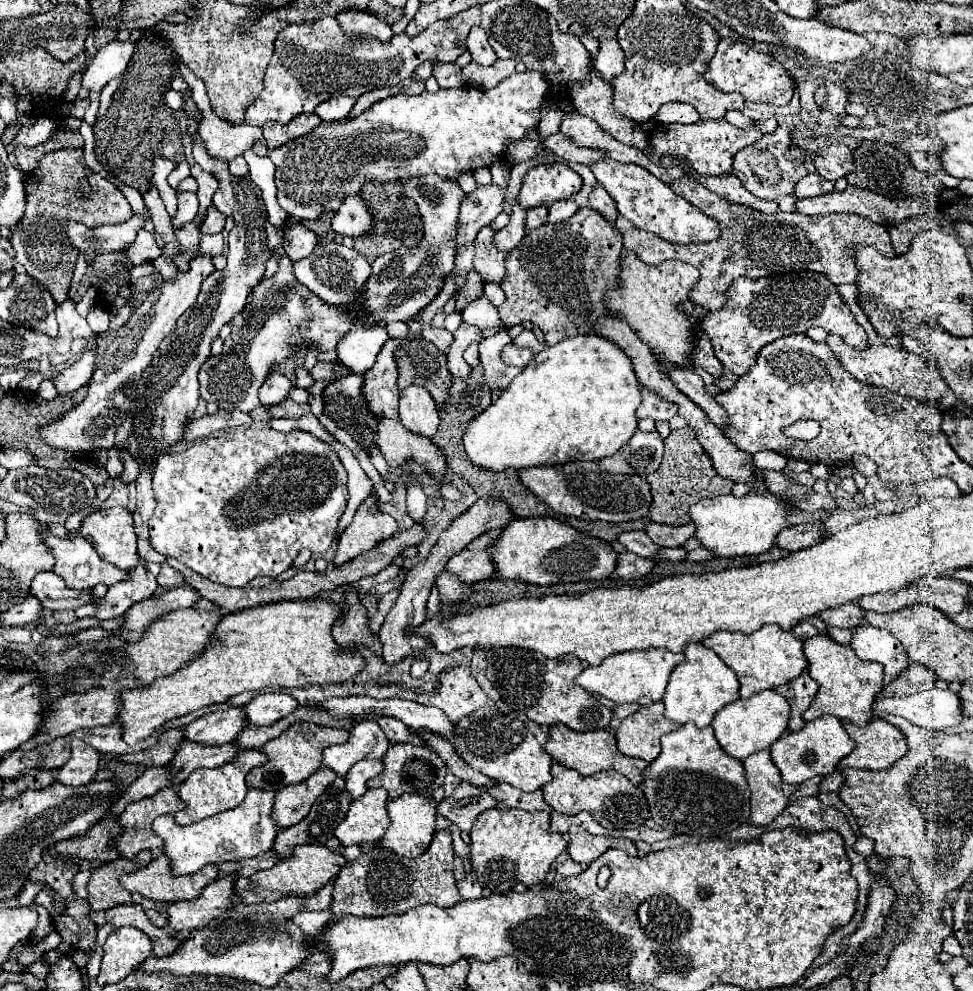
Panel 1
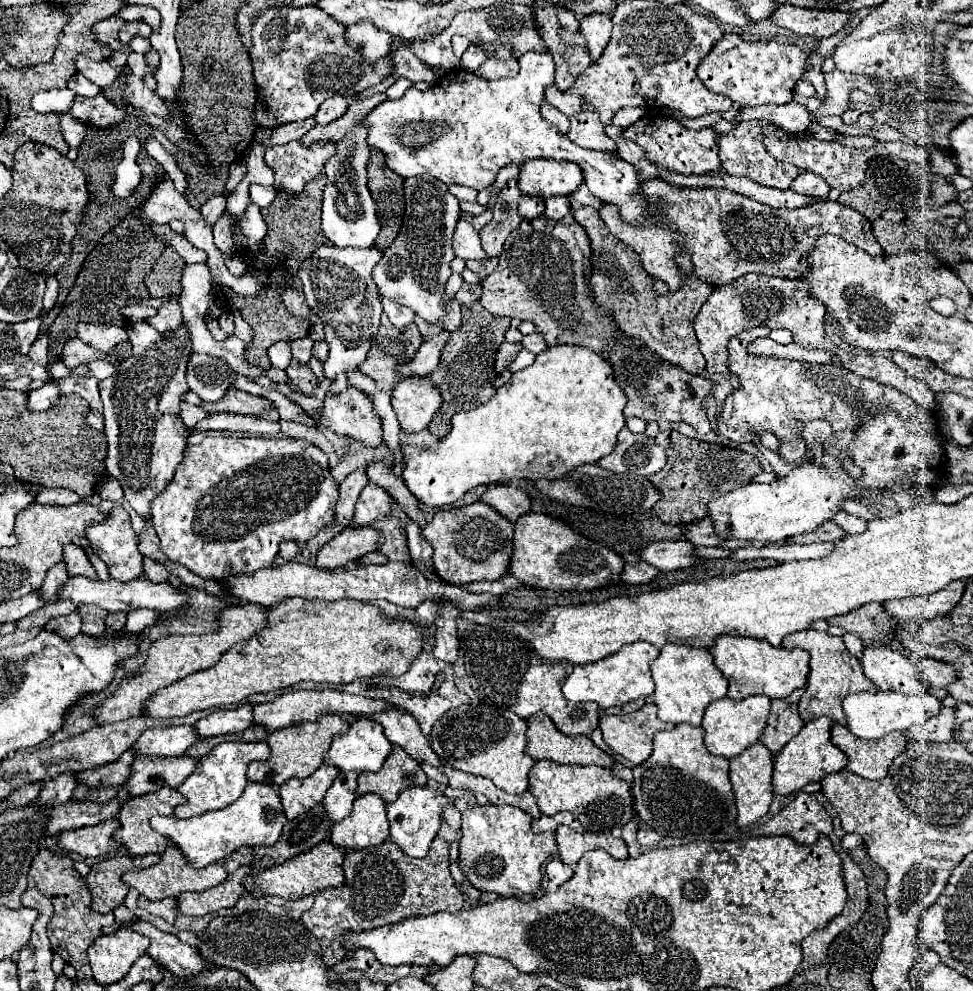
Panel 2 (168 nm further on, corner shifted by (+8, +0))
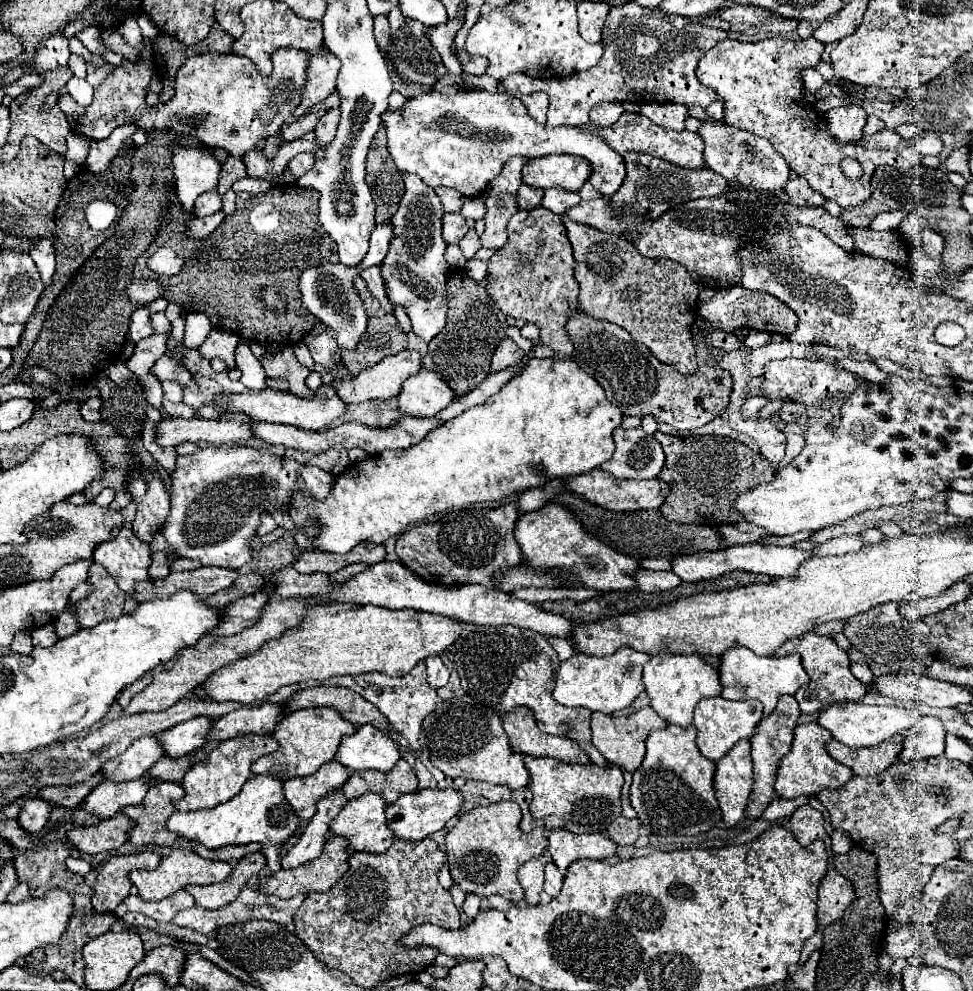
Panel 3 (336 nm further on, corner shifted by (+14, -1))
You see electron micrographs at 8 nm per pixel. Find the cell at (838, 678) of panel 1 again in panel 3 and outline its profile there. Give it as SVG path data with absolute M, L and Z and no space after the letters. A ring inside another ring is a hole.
M809 632L801 638L789 638L789 642L783 642L783 646L775 650L777 656L789 654L789 652L797 652L801 656L801 664L809 674L809 684L799 688L795 694L795 700L799 702L799 710L803 714L815 714L843 700L861 700L867 694L867 688L849 670L847 652L841 650L829 636L819 636L815 632Z

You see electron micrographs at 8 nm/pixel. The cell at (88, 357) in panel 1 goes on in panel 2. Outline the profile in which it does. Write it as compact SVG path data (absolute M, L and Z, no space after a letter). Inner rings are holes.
M49 381L45 383L43 387L35 389L29 393L29 409L33 411L47 411L49 407L53 407L61 397L61 391L59 391L59 383L57 381Z

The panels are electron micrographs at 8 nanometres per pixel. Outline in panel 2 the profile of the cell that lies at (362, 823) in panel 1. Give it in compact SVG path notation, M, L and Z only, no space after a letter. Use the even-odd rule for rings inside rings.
M359 795L353 811L343 821L333 823L331 843L339 849L365 849L379 845L389 837L385 801L379 795Z

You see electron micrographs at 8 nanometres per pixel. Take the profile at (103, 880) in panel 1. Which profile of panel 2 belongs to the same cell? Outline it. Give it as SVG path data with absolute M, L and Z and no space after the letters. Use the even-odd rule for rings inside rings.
M141 855L141 857L111 857L91 865L89 875L85 877L87 889L91 891L91 907L99 913L109 913L119 907L129 891L121 881L125 871L151 867L159 861L159 855Z

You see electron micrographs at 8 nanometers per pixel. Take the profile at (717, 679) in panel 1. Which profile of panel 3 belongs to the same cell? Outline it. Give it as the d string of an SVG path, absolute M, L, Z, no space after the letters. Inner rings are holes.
M663 652L651 656L651 660L645 664L643 670L643 684L645 692L651 698L651 708L669 724L679 724L683 728L693 722L693 710L701 698L719 696L723 690L717 670L705 664L699 654L687 656L687 654Z

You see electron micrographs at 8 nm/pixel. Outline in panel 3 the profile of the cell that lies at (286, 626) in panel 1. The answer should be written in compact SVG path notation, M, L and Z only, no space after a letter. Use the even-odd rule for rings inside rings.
M329 602L311 608L307 618L297 628L267 642L259 652L217 670L207 682L203 682L201 688L195 690L195 694L205 694L217 702L233 700L239 704L251 704L253 700L263 700L275 694L281 686L307 680L327 680L331 676L361 672L405 676L427 656L437 656L449 650L461 630L463 628L457 620L429 612Z

